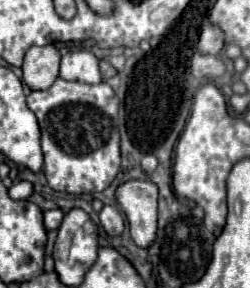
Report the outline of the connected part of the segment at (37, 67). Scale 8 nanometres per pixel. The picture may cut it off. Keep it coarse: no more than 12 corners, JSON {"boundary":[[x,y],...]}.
{"boundary":[[53,44],[31,46],[23,80],[33,90],[59,76],[61,54]]}

